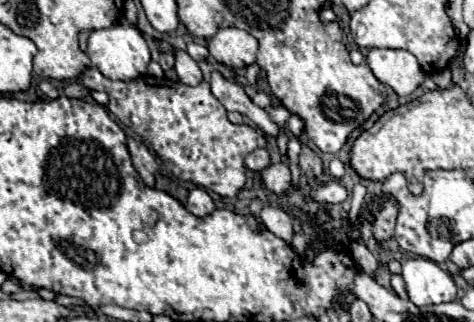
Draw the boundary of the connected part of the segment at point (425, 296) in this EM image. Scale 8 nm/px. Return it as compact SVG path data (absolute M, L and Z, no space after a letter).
M408 258L402 266L402 278L406 282L408 300L416 306L442 304L456 298L452 276L428 258Z

